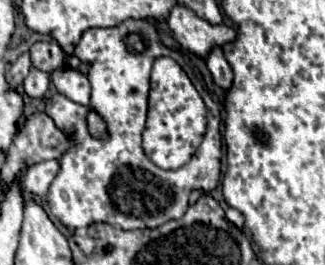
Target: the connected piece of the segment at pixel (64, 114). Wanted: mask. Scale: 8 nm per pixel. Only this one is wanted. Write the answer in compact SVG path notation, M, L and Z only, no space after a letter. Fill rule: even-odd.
M126 19L122 25L112 29L88 29L82 33L78 47L74 51L80 61L90 65L88 81L92 85L90 107L98 111L108 123L110 141L90 141L90 133L82 113L88 113L86 107L72 103L62 95L54 95L46 103L46 115L50 115L60 131L72 141L60 159L60 173L50 185L48 205L54 217L68 229L88 227L90 223L110 223L122 229L146 229L160 227L170 219L180 219L188 209L190 191L198 189L212 193L220 183L222 167L222 135L220 135L220 105L210 97L208 89L196 79L192 67L184 61L180 65L192 79L194 87L202 95L208 109L208 131L202 145L186 163L176 171L164 171L156 167L144 153L142 131L148 113L148 95L150 91L150 71L158 57L178 57L168 49L156 25L148 19ZM126 33L142 33L148 39L148 49L144 53L132 55L124 45Z

